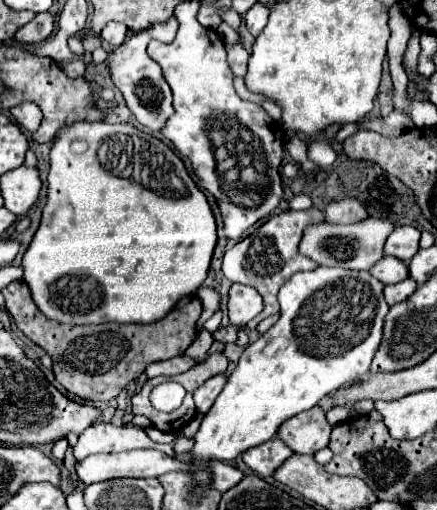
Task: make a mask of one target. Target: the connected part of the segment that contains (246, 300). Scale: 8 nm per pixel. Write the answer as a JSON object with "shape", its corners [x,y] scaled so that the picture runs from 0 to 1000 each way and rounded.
{"shape":[[[533,555],[519,582],[519,614],[529,637],[561,641],[602,606],[597,578],[570,559]]]}

